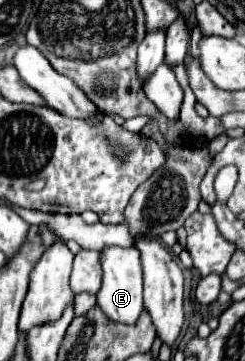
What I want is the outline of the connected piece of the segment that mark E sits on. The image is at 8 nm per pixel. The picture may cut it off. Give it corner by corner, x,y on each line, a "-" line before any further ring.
105,248
101,252
103,286
97,294
97,304
109,320
119,324
135,324
143,312
143,268
137,248

